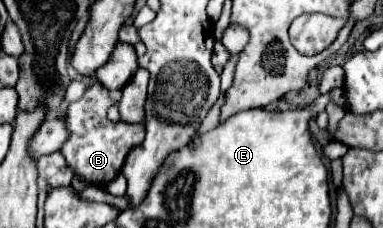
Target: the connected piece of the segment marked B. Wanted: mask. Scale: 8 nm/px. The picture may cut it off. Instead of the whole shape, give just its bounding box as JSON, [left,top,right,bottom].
[62,84,144,186]

